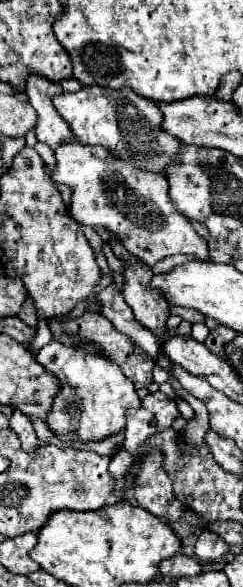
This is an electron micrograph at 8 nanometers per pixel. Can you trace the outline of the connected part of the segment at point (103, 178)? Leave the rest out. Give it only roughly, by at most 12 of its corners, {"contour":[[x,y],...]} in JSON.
{"contour":[[74,137],[54,151],[68,213],[148,265],[208,259],[164,175]]}

